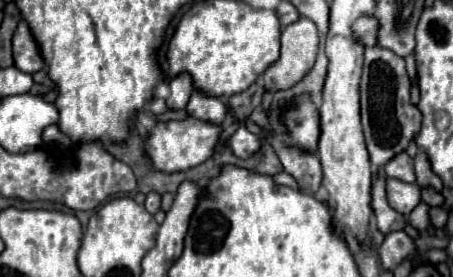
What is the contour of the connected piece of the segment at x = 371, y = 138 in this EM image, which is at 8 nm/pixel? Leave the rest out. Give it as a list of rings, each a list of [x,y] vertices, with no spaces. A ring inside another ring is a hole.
[[[385,47],[365,49],[361,75],[361,123],[373,167],[383,167],[409,147],[409,143],[419,135],[421,117],[417,105],[411,103],[411,81],[405,71],[405,59],[393,55],[393,51]]]

